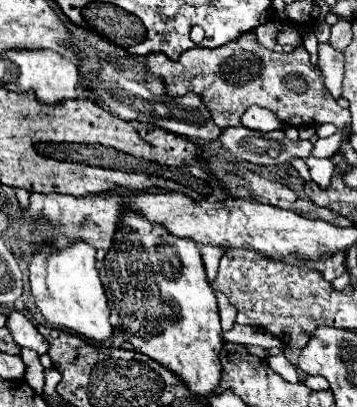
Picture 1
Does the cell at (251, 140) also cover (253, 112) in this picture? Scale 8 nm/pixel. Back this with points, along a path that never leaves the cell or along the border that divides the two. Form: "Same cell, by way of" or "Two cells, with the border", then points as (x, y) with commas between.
Two cells, with the border (241, 124), (244, 127), (247, 127), (248, 129), (260, 131), (260, 133), (269, 133), (270, 131), (283, 129)

